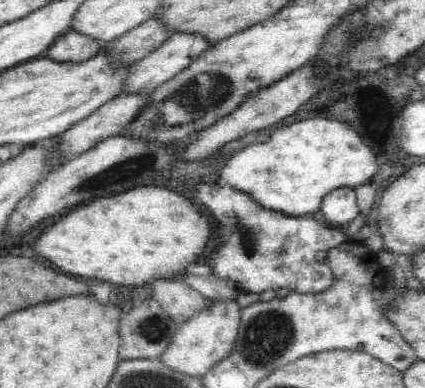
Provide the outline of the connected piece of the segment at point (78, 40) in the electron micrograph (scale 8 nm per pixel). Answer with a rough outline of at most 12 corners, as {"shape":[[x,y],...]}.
{"shape":[[68,30],[46,49],[61,63],[81,63],[102,45]]}

